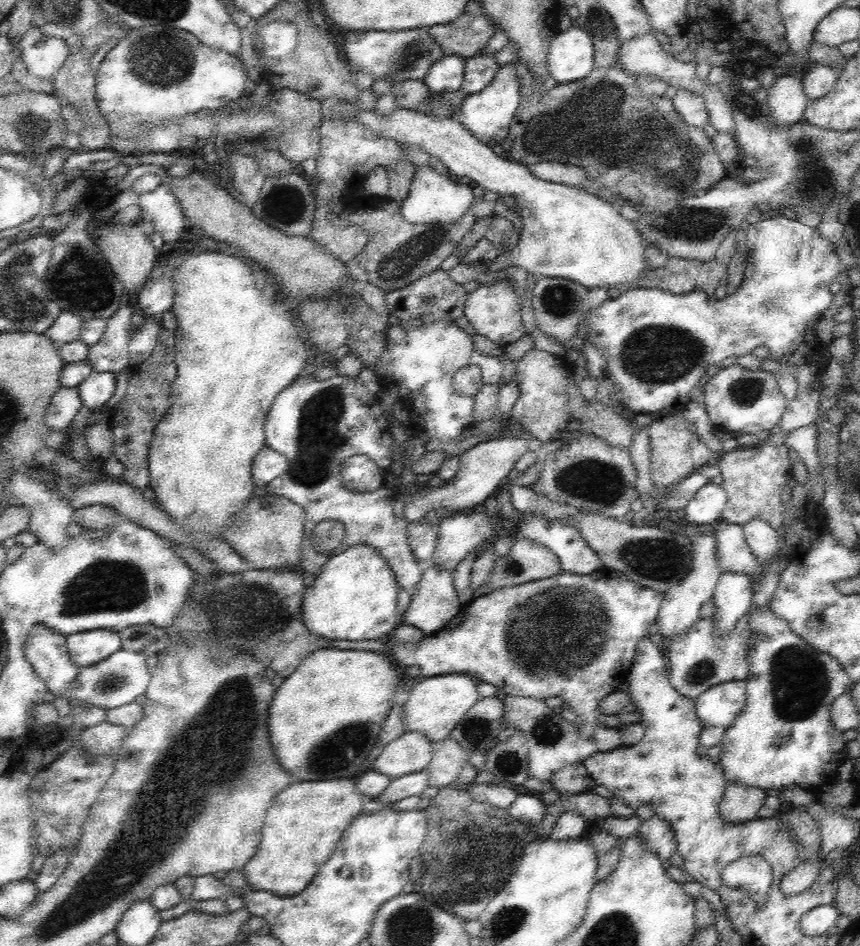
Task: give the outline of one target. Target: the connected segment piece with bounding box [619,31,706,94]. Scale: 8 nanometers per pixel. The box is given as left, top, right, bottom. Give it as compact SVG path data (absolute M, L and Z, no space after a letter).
M652 31L624 40L619 48L619 61L621 67L630 74L657 76L665 80L669 85L677 88L687 88L688 90L695 90L698 94L702 94L704 86L706 86L706 80L698 79L696 75L696 59L690 60L690 62L680 62L674 59L674 56L662 49L662 45L658 42Z

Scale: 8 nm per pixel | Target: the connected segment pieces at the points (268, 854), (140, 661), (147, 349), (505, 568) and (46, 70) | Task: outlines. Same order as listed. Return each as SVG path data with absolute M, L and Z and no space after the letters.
M352 780L296 782L284 788L272 800L266 814L258 850L242 868L246 883L254 890L274 892L278 896L302 892L318 868L330 858L344 830L361 813L365 800Z
M120 649L92 666L79 667L76 678L64 688L62 696L66 696L69 700L73 698L84 700L84 702L104 708L106 711L110 708L130 704L140 694L145 694L152 678L151 670L146 665L146 657L145 654L139 652Z
M146 318L139 329L134 329L127 348L129 365L142 364L148 360L158 342L161 327L159 319Z
M518 534L513 539L511 551L496 557L491 577L482 588L473 590L473 596L484 596L496 588L542 580L560 570L559 558L548 547Z
M32 26L28 32L20 39L19 49L22 60L28 70L40 78L53 78L53 74L62 68L65 58L70 51L64 38L59 36L46 36L39 27Z

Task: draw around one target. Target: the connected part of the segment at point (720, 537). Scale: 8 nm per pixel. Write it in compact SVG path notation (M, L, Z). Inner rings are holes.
M718 522L718 528L712 530L712 533L716 539L716 558L720 571L742 573L746 576L763 572L765 567L760 566L747 545L743 525Z

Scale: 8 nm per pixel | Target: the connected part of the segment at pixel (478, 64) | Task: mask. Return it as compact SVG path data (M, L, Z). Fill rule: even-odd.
M488 48L470 56L464 62L464 80L460 89L466 96L482 91L494 80L500 67L494 52Z

